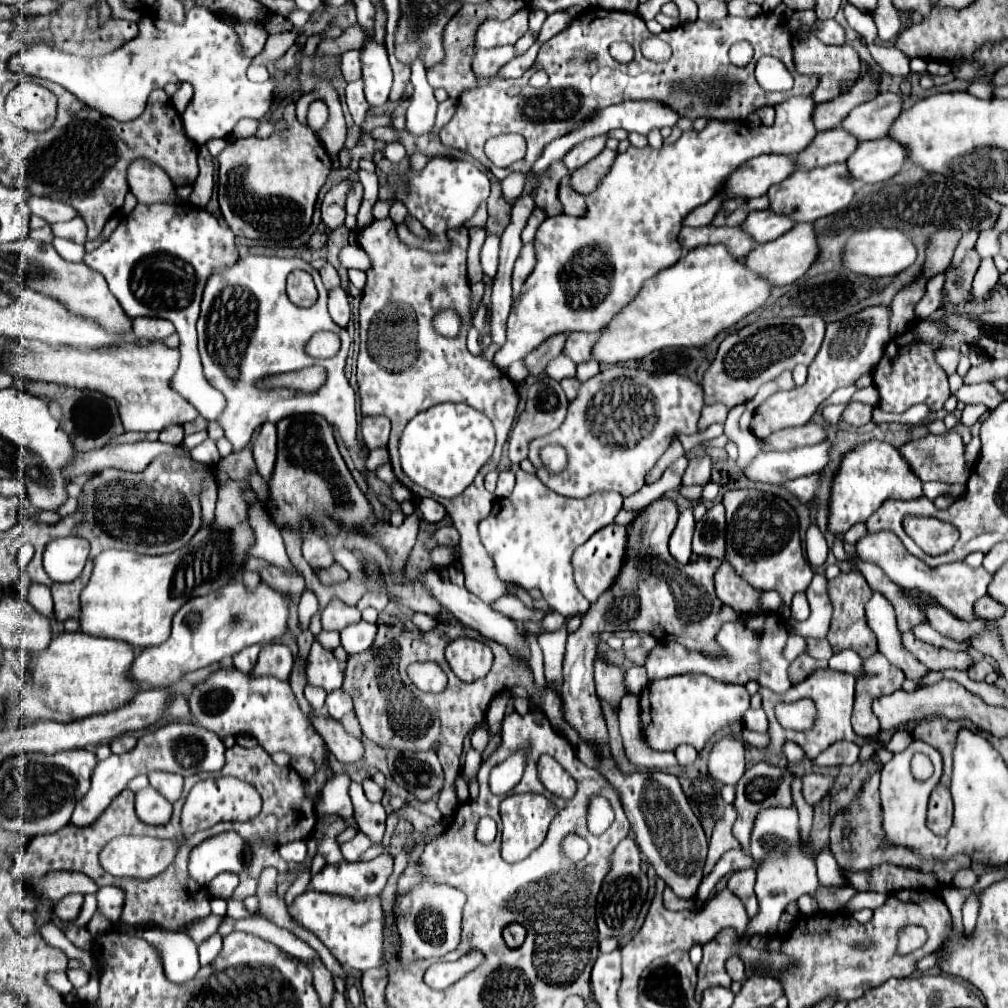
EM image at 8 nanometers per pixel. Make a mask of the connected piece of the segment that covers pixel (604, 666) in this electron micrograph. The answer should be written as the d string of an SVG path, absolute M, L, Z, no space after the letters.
M596 657L594 663L594 677L596 677L596 691L612 705L618 705L624 695L624 669L612 663L606 663L602 657Z

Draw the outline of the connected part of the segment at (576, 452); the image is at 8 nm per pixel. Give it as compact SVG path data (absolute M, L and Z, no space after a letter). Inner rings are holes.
M628 367L604 369L580 385L564 423L550 435L530 443L528 459L536 467L538 479L564 497L582 499L596 491L618 491L628 497L644 485L644 475L668 449L676 431L684 435L698 433L702 397L700 385L676 373L652 375L644 369ZM548 443L560 443L568 449L568 471L560 477L550 477L538 459L538 451Z

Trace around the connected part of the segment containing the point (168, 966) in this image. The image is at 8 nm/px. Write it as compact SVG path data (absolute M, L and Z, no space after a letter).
M142 927L136 931L136 935L146 939L160 951L166 979L170 979L176 985L194 979L194 975L200 969L200 963L196 945L188 935L161 927Z

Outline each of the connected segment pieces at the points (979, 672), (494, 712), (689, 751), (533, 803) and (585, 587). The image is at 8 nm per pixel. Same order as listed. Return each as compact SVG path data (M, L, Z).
M982 659L982 661L974 663L974 665L968 669L968 675L970 675L972 681L984 681L984 679L986 679L990 673L994 673L994 671L996 671L994 665L990 665L990 661Z
M500 695L498 699L494 699L494 701L490 703L490 709L488 709L488 713L486 713L486 721L488 721L488 733L490 733L490 737L500 735L504 713L506 713L506 695Z
M680 745L680 747L676 749L676 757L678 757L680 765L688 767L688 765L692 765L692 763L696 761L696 751L694 751L694 747L690 747L690 745Z
M526 793L526 795L506 797L500 805L500 813L502 813L502 827L504 827L502 829L502 857L506 861L520 861L544 841L550 823L558 815L558 807L550 803L544 795Z
M606 525L602 531L596 531L582 547L574 551L572 563L574 563L574 579L582 595L594 603L614 581L614 577L620 571L622 559L624 559L624 545L626 545L626 527L624 525Z

